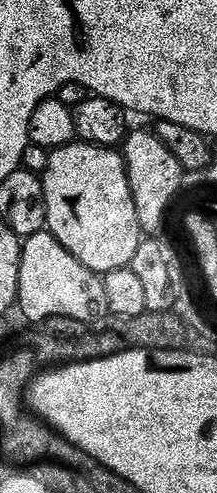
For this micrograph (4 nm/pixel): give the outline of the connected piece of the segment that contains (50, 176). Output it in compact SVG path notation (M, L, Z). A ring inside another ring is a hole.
M74 141L57 151L49 152L49 164L43 176L47 197L47 230L65 246L87 269L102 276L108 271L132 264L135 249L139 249L143 232L135 213L135 201L125 168L125 156L111 147L96 147Z

